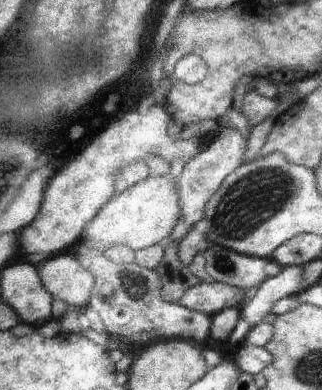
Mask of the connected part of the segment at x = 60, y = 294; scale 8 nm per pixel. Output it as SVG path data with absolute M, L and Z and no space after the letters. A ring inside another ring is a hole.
M56 254L38 266L41 280L49 294L76 306L81 311L89 307L96 278L92 272L78 264L70 254Z

